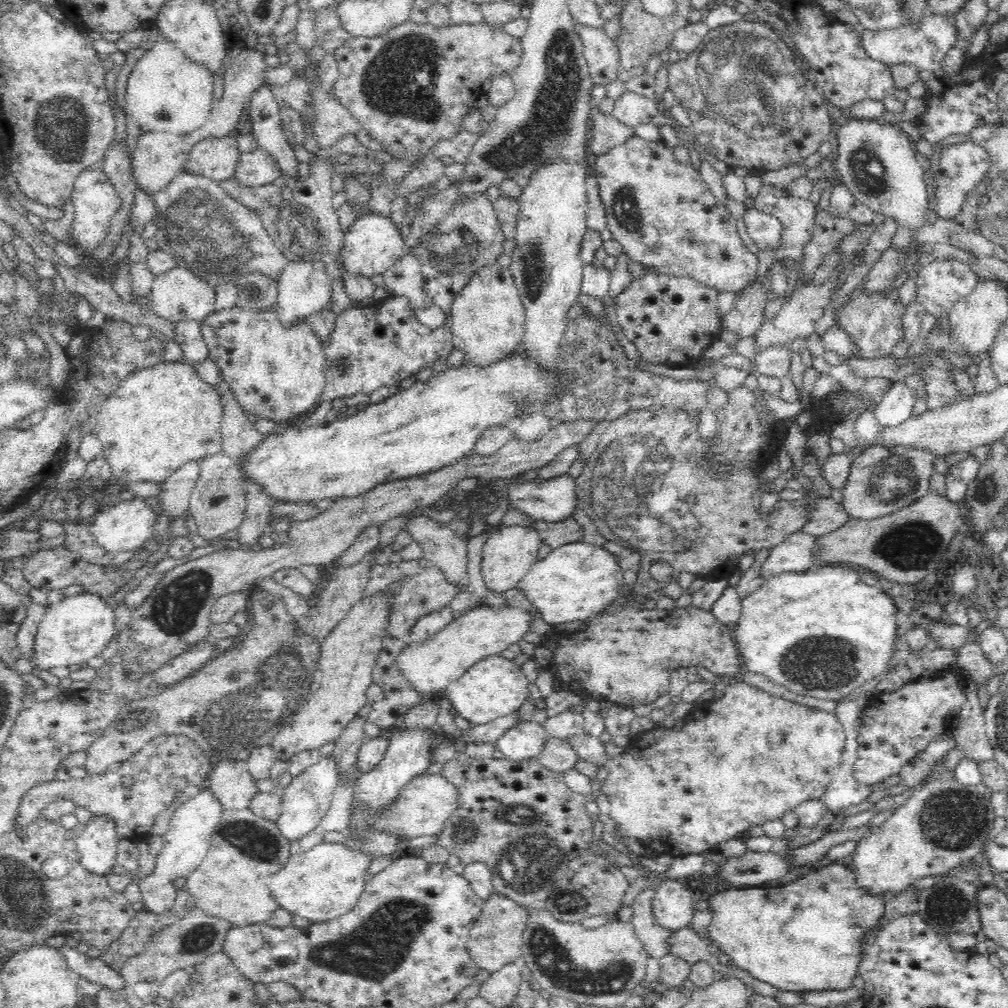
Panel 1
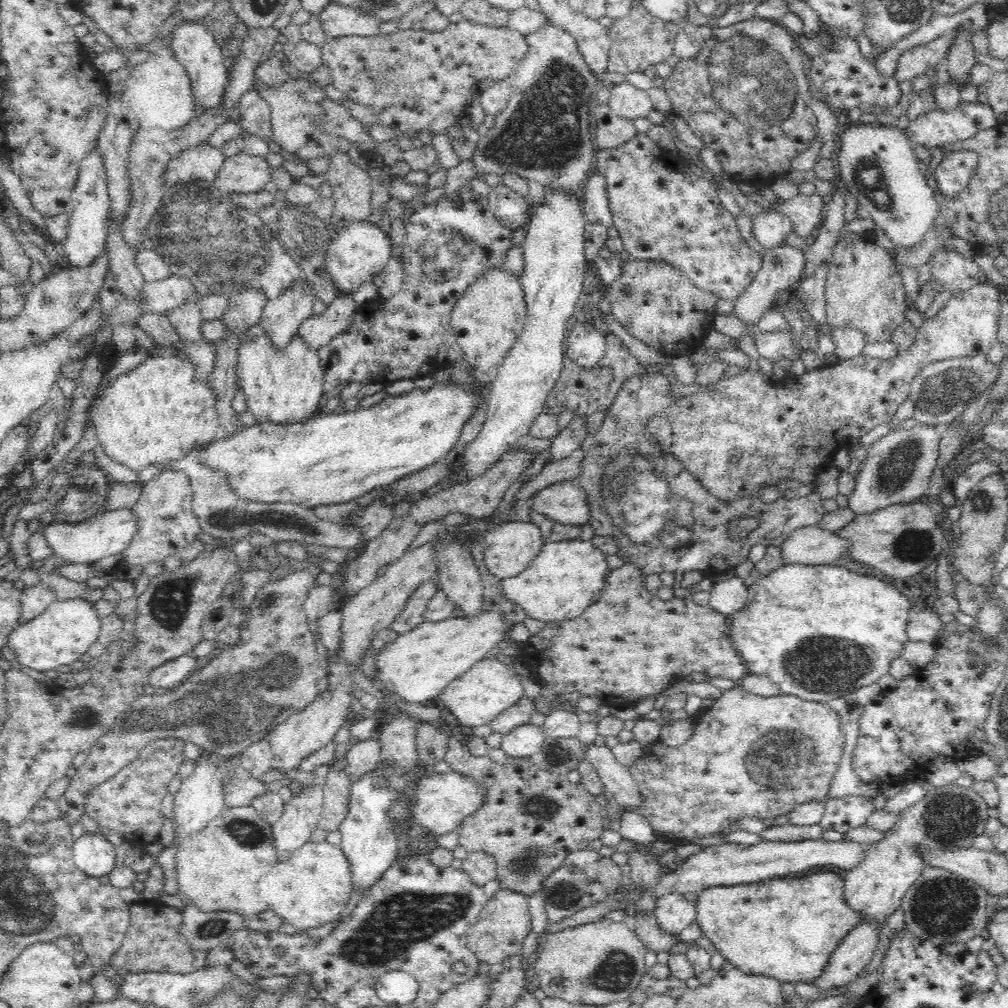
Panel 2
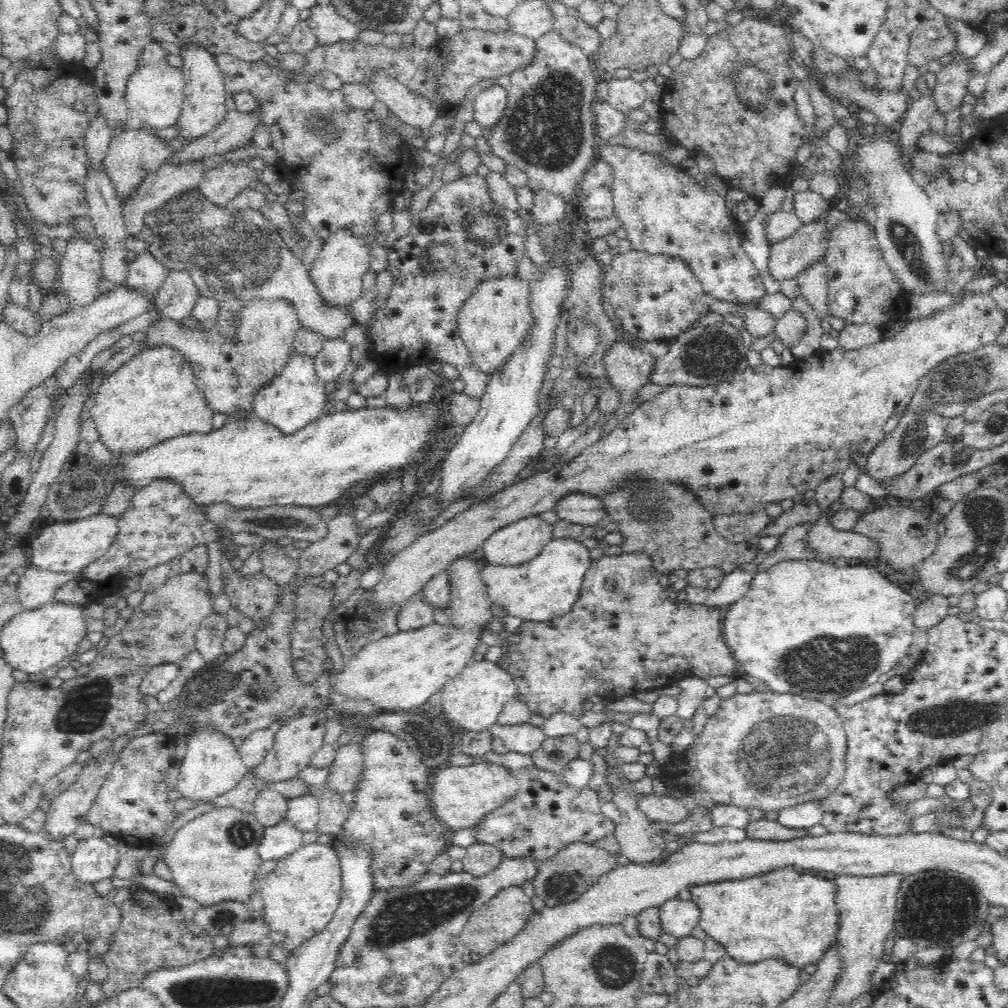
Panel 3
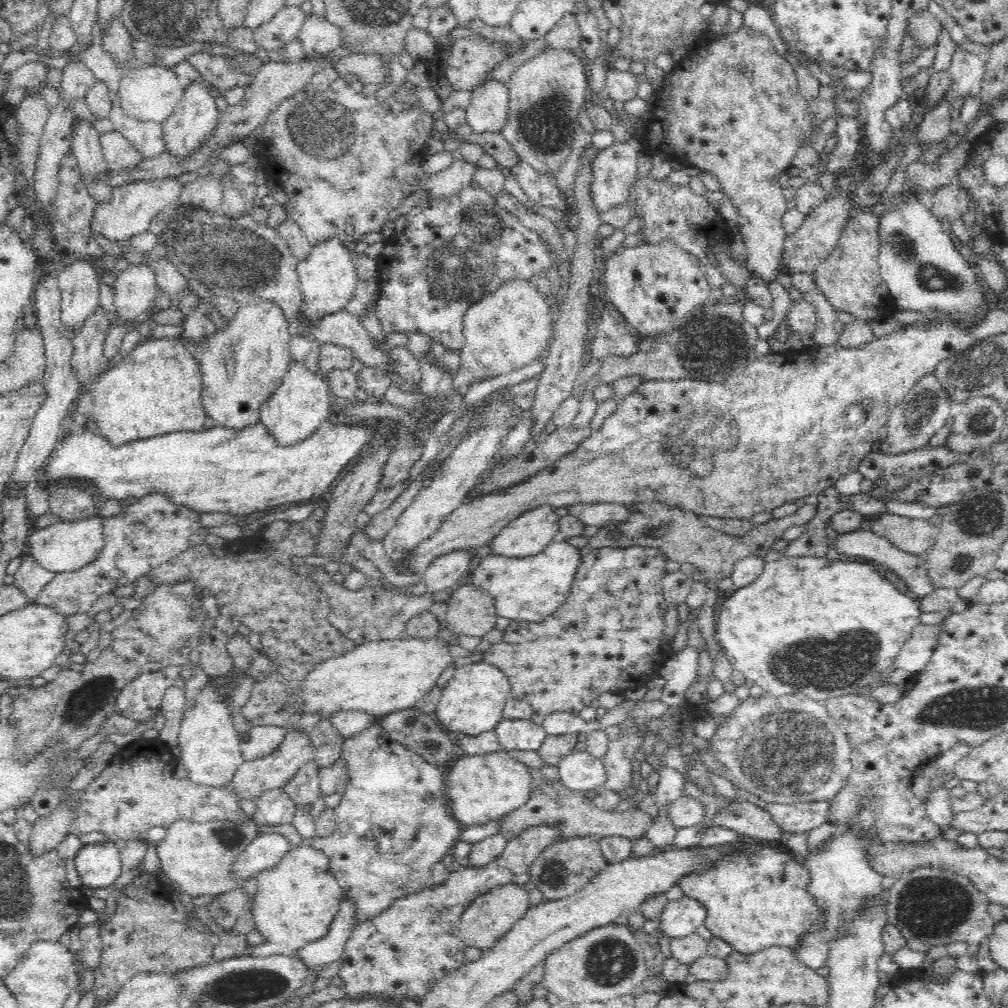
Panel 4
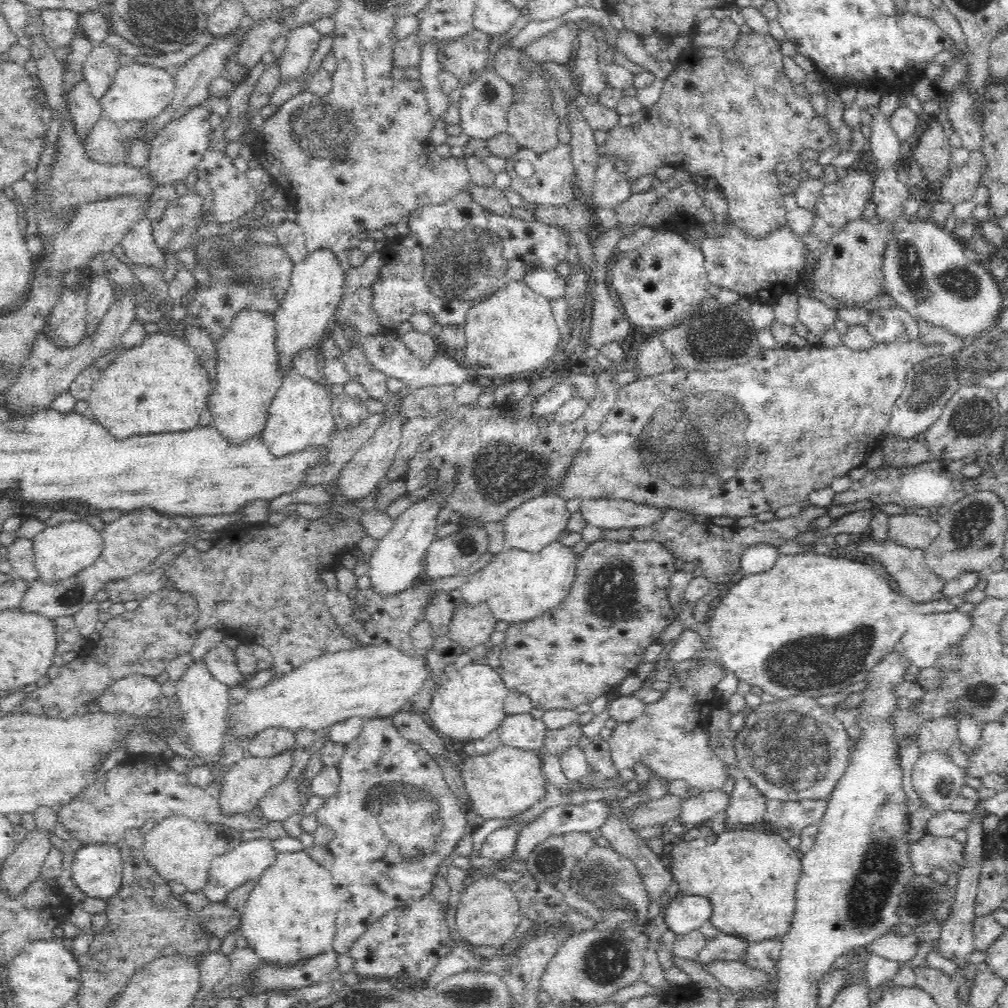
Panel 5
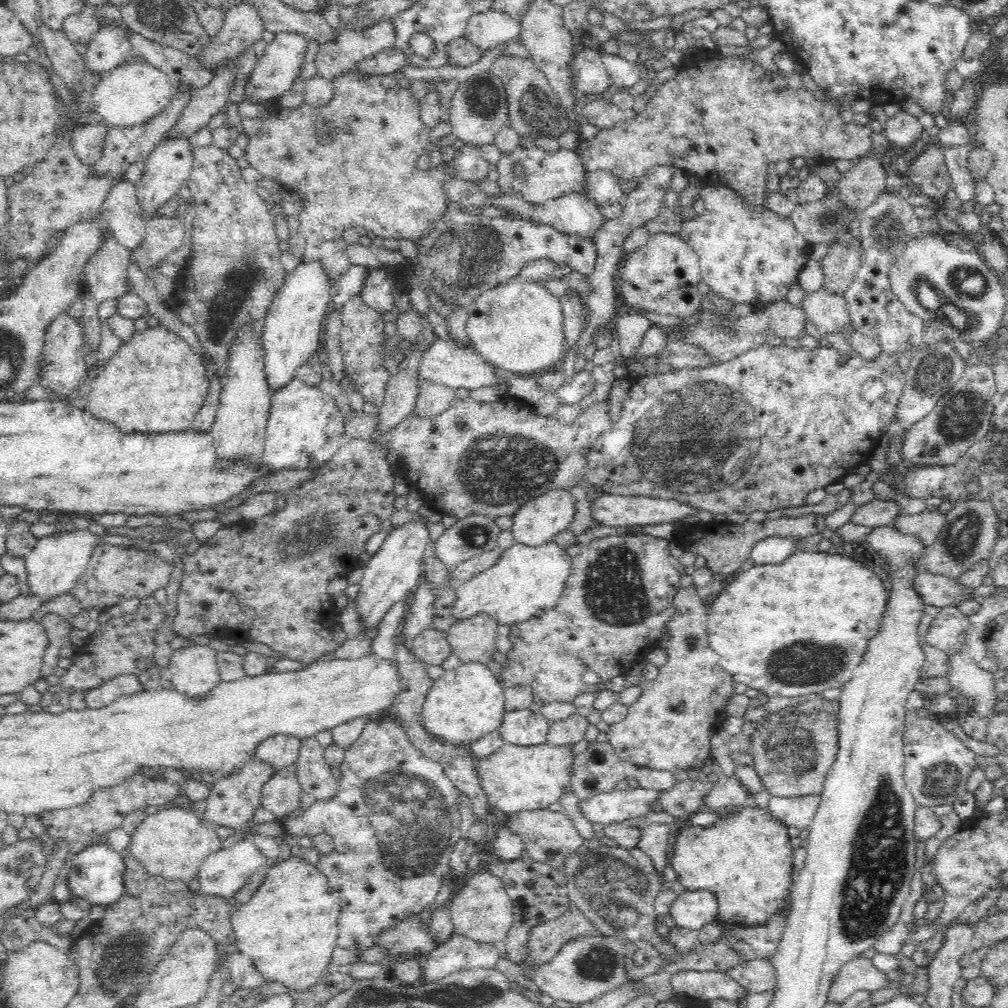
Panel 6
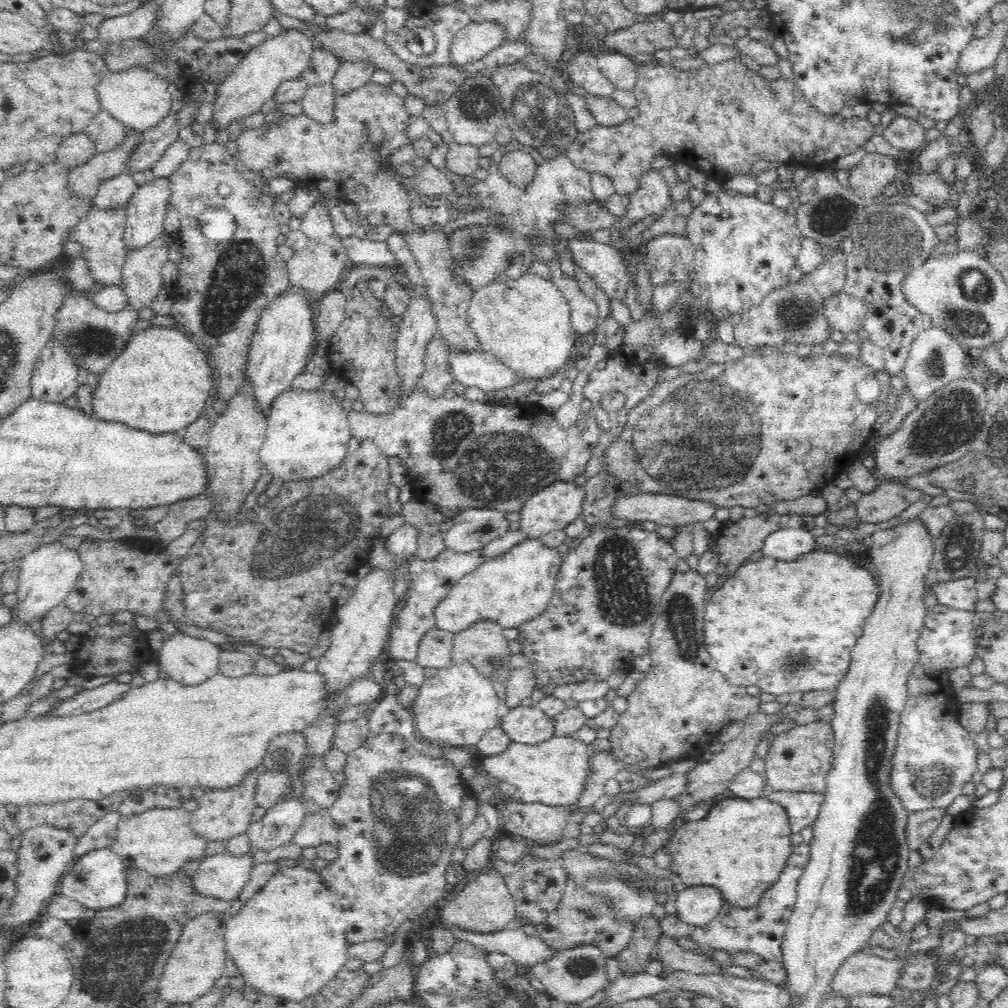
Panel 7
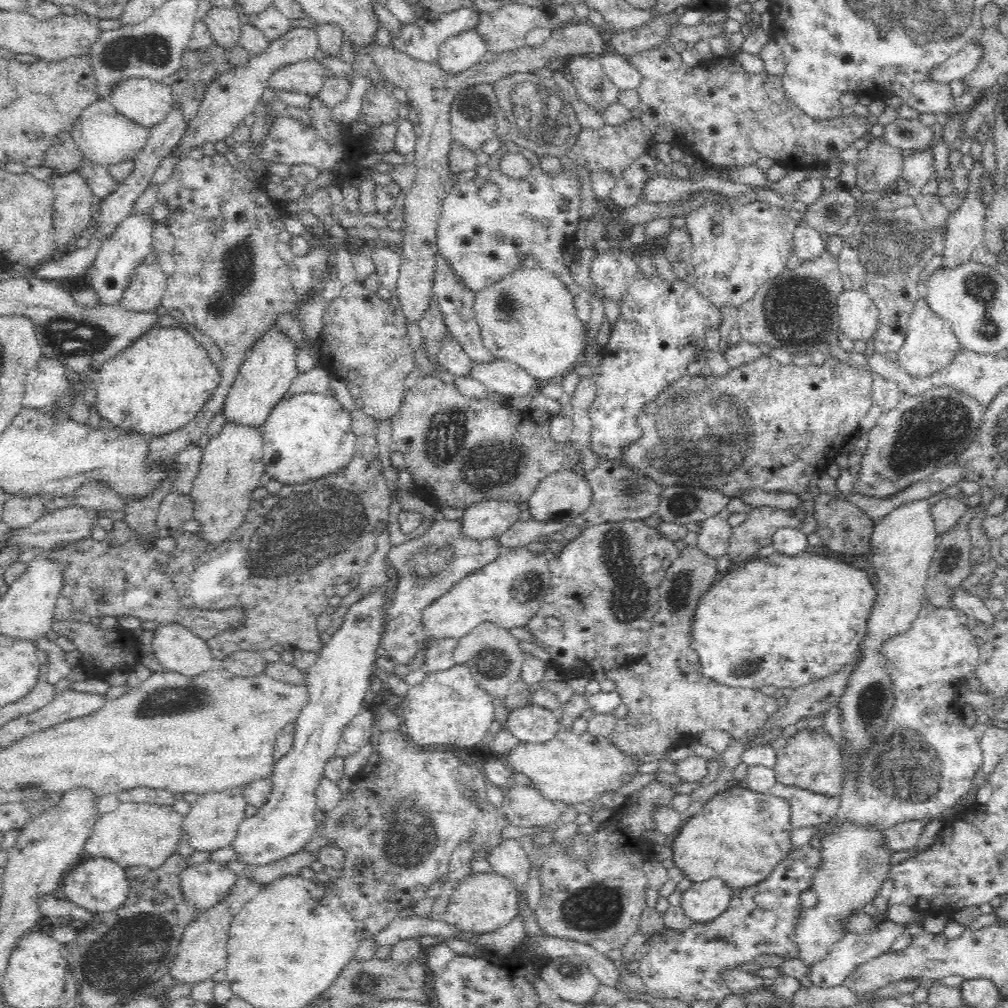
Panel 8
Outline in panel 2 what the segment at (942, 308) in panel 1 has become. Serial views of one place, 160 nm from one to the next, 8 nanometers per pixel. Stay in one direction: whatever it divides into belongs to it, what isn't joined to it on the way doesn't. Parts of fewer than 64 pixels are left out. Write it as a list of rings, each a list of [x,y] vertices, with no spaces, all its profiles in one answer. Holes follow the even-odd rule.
[[[943,247],[931,258],[933,278],[939,278],[944,291],[960,291],[980,283],[982,271],[974,258],[966,258],[954,248]]]

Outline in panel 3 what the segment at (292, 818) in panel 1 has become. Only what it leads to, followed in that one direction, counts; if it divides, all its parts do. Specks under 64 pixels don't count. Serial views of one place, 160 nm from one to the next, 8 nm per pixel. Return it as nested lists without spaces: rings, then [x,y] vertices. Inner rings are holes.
[[[288,821],[264,830],[256,856],[260,862],[278,861],[292,854],[302,844],[301,835]]]

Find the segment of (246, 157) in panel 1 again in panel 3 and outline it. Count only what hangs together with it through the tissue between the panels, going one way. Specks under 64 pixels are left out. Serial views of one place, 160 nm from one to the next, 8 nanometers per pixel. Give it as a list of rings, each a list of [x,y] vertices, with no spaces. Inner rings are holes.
[[[222,162],[216,168],[204,172],[196,187],[208,203],[222,207],[240,193],[242,188],[251,186],[251,180],[258,174],[247,164]]]

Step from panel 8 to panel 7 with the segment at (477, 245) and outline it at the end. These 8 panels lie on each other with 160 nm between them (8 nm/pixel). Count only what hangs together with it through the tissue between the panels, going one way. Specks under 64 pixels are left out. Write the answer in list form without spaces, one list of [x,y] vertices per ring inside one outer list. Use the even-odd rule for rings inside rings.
[[[514,139],[496,149],[489,158],[489,166],[486,169],[488,175],[483,180],[476,179],[474,184],[470,183],[465,192],[460,192],[462,194],[459,201],[452,205],[464,215],[468,212],[488,212],[494,222],[482,224],[482,227],[496,227],[500,233],[509,234],[513,240],[521,242],[523,249],[510,249],[506,254],[504,265],[493,273],[492,280],[516,280],[527,272],[530,263],[536,260],[545,262],[550,268],[554,284],[568,299],[572,309],[572,324],[576,332],[579,335],[593,332],[597,329],[596,320],[599,317],[599,308],[596,301],[578,286],[578,281],[562,271],[556,243],[560,236],[554,228],[554,224],[558,222],[571,225],[573,212],[584,209],[589,202],[595,201],[591,190],[591,173],[576,168],[564,153],[560,153],[555,159],[546,160],[534,147],[522,145]],[[513,150],[521,150],[533,155],[537,164],[534,180],[523,188],[508,182],[508,179],[498,170],[498,162],[503,154]]]

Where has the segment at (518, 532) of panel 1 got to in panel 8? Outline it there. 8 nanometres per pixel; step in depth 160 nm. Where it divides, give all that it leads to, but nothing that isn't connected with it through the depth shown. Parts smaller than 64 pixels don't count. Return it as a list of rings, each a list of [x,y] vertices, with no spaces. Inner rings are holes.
[[[560,469],[545,476],[528,501],[532,517],[563,522],[592,504],[593,488],[579,469]]]

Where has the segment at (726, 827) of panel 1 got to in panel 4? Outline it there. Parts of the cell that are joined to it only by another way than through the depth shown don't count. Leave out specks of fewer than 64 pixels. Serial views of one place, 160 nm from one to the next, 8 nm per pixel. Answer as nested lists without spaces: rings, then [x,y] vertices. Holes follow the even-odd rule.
[[[764,693],[761,697],[749,697],[734,709],[734,711],[728,715],[729,719],[717,726],[716,735],[714,738],[708,740],[712,745],[711,753],[716,760],[721,761],[726,767],[725,777],[729,779],[734,786],[741,787],[750,793],[754,793],[758,797],[761,797],[766,802],[780,802],[784,804],[792,804],[796,802],[816,802],[816,801],[831,801],[848,782],[848,777],[852,772],[851,763],[851,744],[847,737],[847,732],[839,724],[836,724],[836,720],[829,715],[826,709],[825,703],[817,700],[812,700],[804,696],[804,694],[792,693],[782,695],[779,697],[771,696],[769,693]]]

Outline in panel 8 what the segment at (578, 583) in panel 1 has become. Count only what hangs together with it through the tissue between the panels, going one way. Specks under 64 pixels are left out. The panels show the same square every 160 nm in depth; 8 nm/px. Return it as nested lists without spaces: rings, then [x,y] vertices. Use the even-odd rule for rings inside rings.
[[[510,547],[495,562],[484,566],[478,572],[466,576],[464,580],[440,596],[421,613],[421,628],[424,637],[412,664],[396,666],[389,659],[378,656],[375,666],[385,672],[392,672],[405,682],[406,675],[425,667],[427,648],[444,639],[460,640],[472,632],[473,628],[488,622],[500,628],[526,627],[534,614],[541,608],[550,589],[550,572],[546,554],[536,555],[527,547]]]

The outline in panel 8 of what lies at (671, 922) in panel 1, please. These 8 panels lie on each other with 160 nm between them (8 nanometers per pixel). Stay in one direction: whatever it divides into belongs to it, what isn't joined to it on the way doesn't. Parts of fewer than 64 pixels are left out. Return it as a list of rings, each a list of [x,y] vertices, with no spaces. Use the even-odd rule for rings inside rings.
[[[720,877],[695,882],[681,896],[681,907],[696,923],[716,920],[732,902],[736,888]]]

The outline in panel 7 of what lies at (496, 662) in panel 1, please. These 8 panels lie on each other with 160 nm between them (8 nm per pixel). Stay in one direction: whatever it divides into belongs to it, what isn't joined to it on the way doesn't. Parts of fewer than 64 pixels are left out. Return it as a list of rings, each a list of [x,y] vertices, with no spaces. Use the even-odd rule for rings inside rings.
[[[462,663],[451,664],[428,677],[418,688],[409,710],[420,742],[442,748],[460,748],[477,745],[487,730],[497,726],[499,703],[493,684],[481,676],[472,664]]]

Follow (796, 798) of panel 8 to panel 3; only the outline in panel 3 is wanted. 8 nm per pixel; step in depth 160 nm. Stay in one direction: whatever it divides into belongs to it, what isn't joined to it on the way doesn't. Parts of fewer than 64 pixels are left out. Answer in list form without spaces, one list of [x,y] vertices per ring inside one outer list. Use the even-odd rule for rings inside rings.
[[[821,799],[804,802],[788,808],[778,809],[778,823],[792,829],[809,829],[820,825],[825,812]]]

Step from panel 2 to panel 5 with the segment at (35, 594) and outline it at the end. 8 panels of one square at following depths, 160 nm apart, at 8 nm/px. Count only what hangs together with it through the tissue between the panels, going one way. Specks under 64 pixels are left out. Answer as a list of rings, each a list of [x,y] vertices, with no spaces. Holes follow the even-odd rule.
[[[14,538],[8,546],[7,561],[13,567],[13,575],[32,583],[39,576],[34,567],[34,542],[28,538]]]

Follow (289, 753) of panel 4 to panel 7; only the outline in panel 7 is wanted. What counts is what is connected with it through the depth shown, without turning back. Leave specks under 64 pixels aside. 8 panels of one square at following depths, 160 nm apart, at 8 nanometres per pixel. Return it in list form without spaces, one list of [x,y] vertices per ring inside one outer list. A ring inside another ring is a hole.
[[[246,776],[242,784],[229,789],[212,789],[205,791],[204,795],[197,800],[196,810],[191,813],[191,828],[204,842],[228,843],[234,836],[244,834],[251,824],[254,803],[254,786],[257,776]]]

